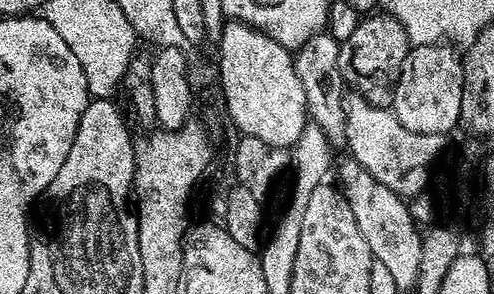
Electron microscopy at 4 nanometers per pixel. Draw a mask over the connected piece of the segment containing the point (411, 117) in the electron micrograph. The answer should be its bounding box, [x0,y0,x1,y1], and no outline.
[393,43,463,135]

